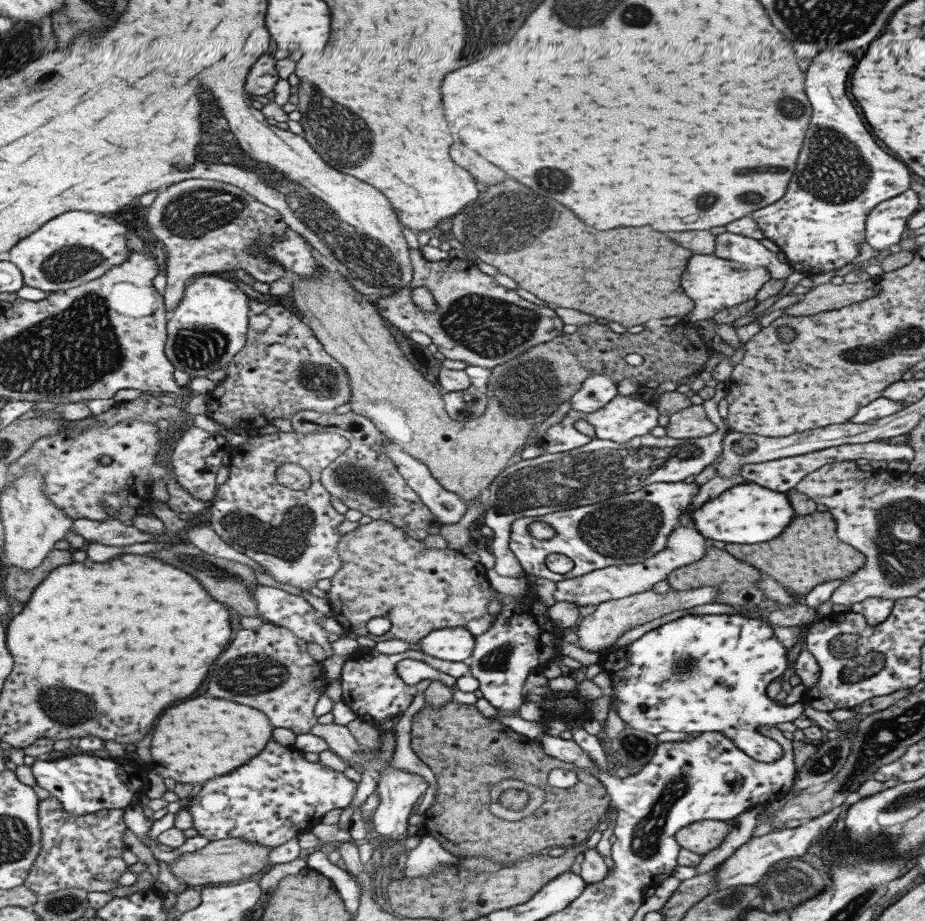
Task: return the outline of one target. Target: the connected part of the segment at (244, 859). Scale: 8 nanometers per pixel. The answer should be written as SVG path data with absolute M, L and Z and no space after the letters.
M229 838L224 840L209 841L203 848L194 852L181 853L167 865L172 877L179 883L188 887L206 884L234 883L246 881L250 876L258 873L265 865L271 864L268 860L270 847L253 845L242 839Z

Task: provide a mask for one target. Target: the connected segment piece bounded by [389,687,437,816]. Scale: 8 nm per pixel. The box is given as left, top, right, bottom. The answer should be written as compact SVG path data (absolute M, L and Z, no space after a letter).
M420 687L417 695L411 699L409 706L403 711L401 718L395 726L395 747L389 765L401 771L409 771L414 775L419 775L427 782L427 788L423 792L423 798L420 805L417 807L415 814L421 816L429 807L432 806L437 783L434 774L430 768L423 764L416 754L410 749L410 734L411 717L415 712L423 707L425 699L423 699L423 688Z

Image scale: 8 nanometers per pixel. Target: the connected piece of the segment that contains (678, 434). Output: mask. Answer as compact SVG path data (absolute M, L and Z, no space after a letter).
M691 405L668 416L664 428L665 436L686 439L709 435L716 426L706 417L702 405Z

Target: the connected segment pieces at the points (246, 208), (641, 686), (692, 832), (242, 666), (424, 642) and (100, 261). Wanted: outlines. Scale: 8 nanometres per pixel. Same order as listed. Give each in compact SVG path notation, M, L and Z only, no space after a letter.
M187 180L175 182L157 192L153 202L146 210L146 223L151 234L164 251L167 262L163 262L163 274L166 277L166 285L163 290L164 310L169 314L175 306L179 304L185 280L197 275L220 274L231 276L234 270L241 268L250 274L257 282L271 284L273 280L279 280L285 274L285 270L267 258L261 258L257 247L265 240L272 240L269 235L283 235L286 224L281 220L281 216L276 210L265 206L257 199L245 194L243 190L236 186L217 182L214 180Z
M705 614L699 616L683 615L675 620L650 629L629 645L616 649L609 648L607 654L599 656L598 663L601 666L601 670L609 676L611 694L613 693L615 695L615 710L619 718L625 724L624 726L652 735L657 735L659 732L681 731L685 732L687 735L705 732L721 732L723 735L729 737L729 739L735 743L735 746L739 747L739 750L744 752L748 761L770 763L781 757L782 750L775 740L771 740L771 738L767 738L767 736L762 734L762 726L775 725L779 724L779 722L789 722L794 718L799 718L799 716L803 714L803 709L801 709L800 704L785 705L777 703L775 700L771 700L765 695L767 684L773 680L779 679L783 672L787 670L787 651L787 648L783 647L775 638L772 627L762 620L745 617L743 615L728 614Z
M719 820L698 821L684 826L675 834L679 848L689 850L700 857L717 848L732 830L730 822Z
M265 621L255 629L240 629L227 644L225 652L221 652L219 658L213 662L205 690L209 690L213 698L223 698L257 708L259 712L265 714L273 728L287 728L295 735L307 734L316 723L313 706L327 686L328 674L325 665L315 661L307 653L305 644L303 639L297 638L287 628Z
M464 627L432 630L415 645L423 653L448 661L462 661L468 657L475 644L473 634Z
M68 210L43 223L31 234L19 239L8 250L5 259L13 262L19 268L25 286L38 288L45 293L63 291L85 282L93 281L104 272L107 272L111 266L123 264L127 260L130 250L129 246L127 246L125 234L127 234L127 225L123 224L121 220L92 212Z

